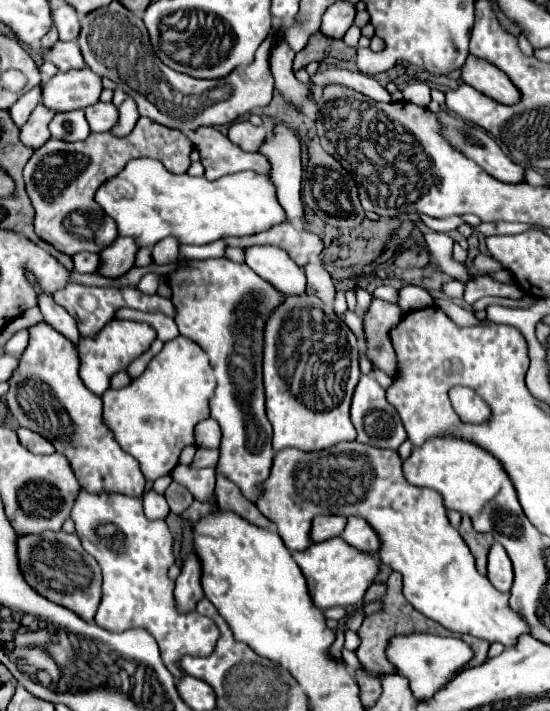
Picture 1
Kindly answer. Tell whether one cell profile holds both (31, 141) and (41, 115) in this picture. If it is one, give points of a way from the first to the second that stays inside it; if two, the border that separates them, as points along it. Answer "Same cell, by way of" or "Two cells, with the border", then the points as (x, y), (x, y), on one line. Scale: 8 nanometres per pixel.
Same cell, by way of (34, 128)

